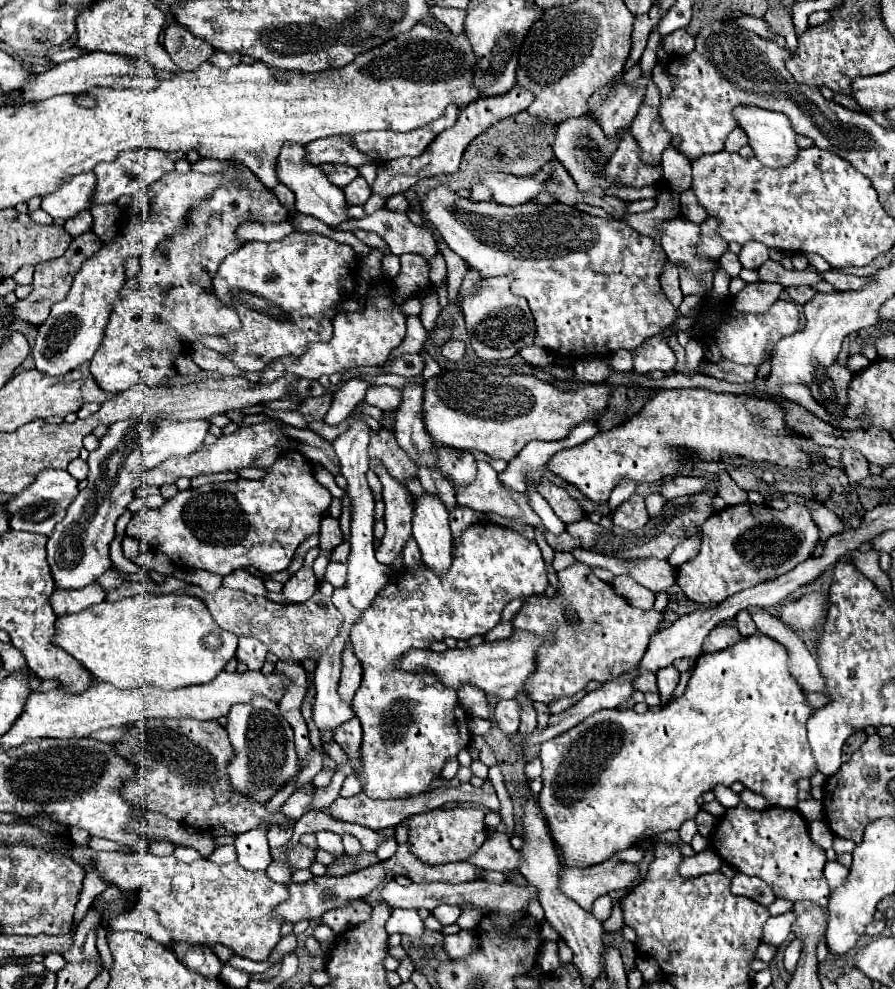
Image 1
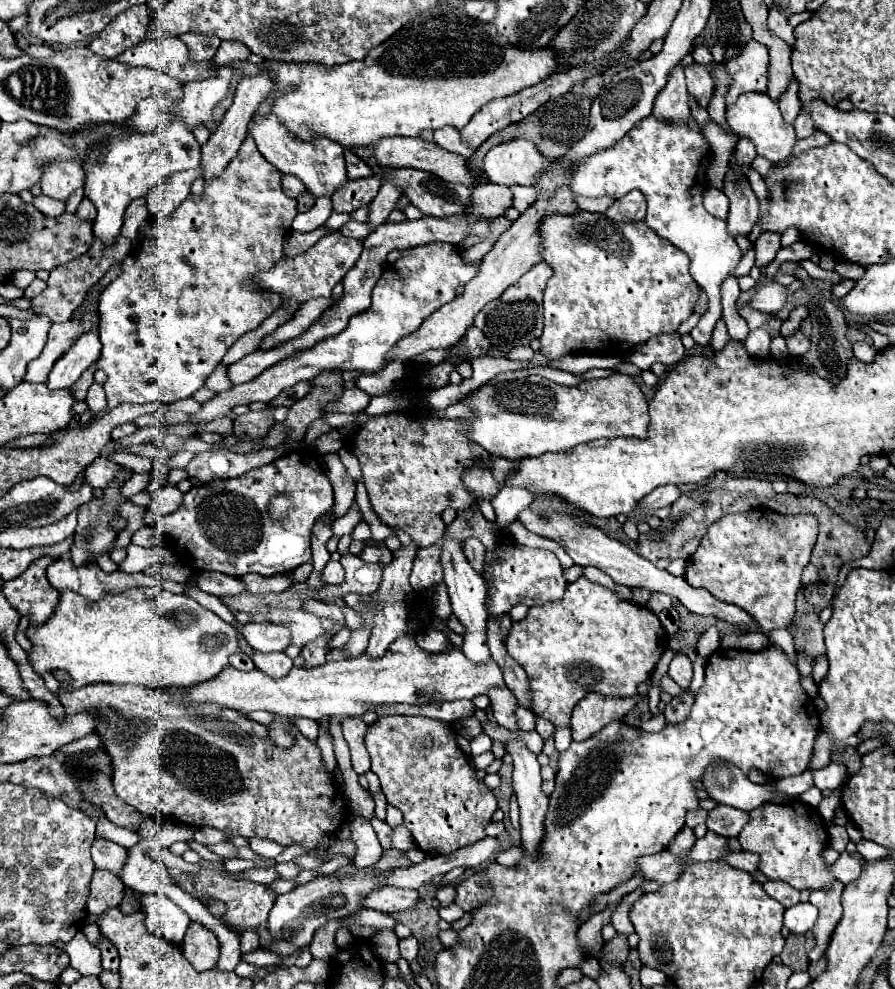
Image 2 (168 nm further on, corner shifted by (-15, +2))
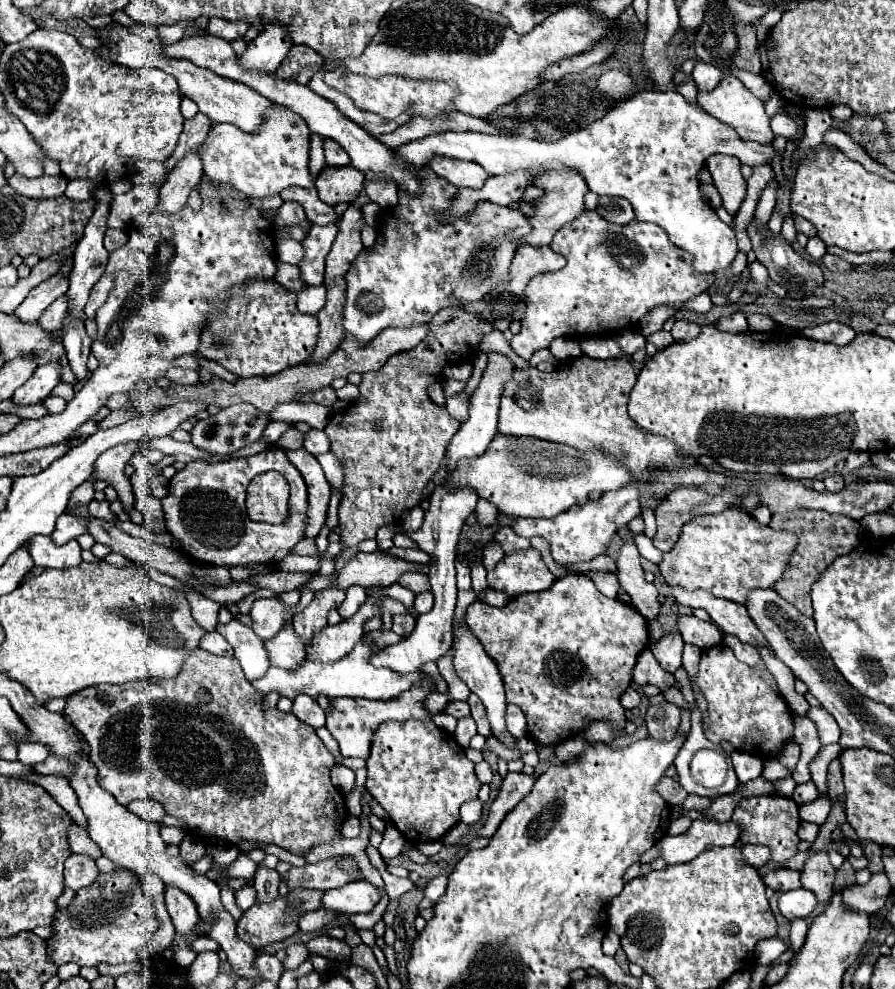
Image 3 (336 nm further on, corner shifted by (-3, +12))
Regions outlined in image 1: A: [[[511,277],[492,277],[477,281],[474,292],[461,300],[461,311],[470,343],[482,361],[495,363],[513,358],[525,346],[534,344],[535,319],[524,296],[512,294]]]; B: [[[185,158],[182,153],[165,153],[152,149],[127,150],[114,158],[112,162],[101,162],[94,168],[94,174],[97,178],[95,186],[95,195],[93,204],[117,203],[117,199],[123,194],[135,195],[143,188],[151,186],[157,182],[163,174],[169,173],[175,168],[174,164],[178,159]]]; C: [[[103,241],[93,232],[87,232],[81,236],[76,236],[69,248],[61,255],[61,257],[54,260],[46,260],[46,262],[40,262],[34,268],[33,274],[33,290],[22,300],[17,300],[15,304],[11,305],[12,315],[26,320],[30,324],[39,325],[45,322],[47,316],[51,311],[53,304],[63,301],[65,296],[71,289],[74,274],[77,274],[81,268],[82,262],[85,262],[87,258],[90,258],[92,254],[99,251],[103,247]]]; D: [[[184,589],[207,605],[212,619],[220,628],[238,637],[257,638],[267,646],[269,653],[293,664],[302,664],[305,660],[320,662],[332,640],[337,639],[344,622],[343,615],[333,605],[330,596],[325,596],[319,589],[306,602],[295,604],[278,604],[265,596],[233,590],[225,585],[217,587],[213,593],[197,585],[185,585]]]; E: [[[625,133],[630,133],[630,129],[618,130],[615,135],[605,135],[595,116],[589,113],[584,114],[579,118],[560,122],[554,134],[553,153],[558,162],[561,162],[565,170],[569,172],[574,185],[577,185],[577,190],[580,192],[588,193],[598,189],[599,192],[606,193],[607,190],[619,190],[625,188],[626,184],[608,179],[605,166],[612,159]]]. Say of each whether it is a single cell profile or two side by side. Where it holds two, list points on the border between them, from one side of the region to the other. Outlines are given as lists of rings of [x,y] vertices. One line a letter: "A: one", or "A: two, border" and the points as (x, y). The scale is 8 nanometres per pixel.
A: one
B: one
C: one
D: one
E: one

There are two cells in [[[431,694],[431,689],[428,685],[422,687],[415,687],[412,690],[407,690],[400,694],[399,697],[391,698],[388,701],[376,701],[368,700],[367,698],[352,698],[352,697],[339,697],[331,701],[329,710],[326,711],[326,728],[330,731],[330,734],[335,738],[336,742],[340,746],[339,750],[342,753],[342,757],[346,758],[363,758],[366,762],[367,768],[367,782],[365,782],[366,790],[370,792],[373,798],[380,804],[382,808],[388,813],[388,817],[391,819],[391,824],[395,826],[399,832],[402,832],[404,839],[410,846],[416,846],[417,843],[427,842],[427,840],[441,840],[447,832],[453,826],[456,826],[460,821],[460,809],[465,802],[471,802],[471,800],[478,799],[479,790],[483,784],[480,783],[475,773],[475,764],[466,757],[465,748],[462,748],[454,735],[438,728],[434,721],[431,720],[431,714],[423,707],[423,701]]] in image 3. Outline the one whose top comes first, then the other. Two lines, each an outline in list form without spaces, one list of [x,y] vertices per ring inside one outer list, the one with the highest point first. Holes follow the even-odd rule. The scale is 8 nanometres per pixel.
[[[428,685],[415,687],[388,701],[368,700],[367,698],[339,697],[331,701],[326,711],[326,728],[340,746],[342,757],[368,759],[374,730],[387,721],[405,721],[410,719],[431,719],[431,714],[423,707],[423,701],[431,694]]]
[[[410,719],[405,721],[387,721],[380,724],[374,730],[373,740],[371,742],[370,754],[365,760],[367,768],[367,782],[365,782],[366,790],[370,792],[373,798],[380,804],[382,808],[388,813],[391,819],[391,824],[395,826],[399,832],[402,832],[404,839],[410,846],[416,846],[417,843],[427,842],[427,840],[441,840],[453,826],[456,826],[460,821],[460,809],[465,802],[478,799],[479,790],[483,784],[480,783],[475,773],[475,764],[466,757],[465,748],[462,748],[454,735],[438,728],[431,719]]]

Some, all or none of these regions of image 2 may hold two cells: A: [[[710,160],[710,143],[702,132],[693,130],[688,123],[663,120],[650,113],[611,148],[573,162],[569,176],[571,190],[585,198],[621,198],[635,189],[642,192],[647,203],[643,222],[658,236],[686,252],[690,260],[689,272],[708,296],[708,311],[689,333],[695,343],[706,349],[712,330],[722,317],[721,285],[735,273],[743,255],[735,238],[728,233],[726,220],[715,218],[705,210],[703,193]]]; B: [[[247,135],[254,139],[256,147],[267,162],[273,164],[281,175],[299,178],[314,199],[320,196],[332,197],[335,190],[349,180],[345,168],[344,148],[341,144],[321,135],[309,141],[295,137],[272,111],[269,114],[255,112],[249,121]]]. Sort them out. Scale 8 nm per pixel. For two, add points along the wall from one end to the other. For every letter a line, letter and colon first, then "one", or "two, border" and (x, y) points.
A: one
B: one

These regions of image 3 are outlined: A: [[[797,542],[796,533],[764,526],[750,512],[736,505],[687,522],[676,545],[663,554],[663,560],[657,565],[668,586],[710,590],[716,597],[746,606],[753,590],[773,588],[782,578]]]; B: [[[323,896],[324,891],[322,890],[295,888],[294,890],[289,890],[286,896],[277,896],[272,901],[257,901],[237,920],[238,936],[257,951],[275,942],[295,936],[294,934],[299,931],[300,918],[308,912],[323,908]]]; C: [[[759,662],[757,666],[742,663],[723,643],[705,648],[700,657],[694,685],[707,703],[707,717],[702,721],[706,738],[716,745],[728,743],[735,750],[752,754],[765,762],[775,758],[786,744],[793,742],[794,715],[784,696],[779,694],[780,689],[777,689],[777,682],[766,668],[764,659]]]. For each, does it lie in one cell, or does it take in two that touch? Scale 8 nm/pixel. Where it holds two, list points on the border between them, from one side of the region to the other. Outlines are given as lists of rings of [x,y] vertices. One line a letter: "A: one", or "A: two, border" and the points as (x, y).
A: one
B: one
C: one

